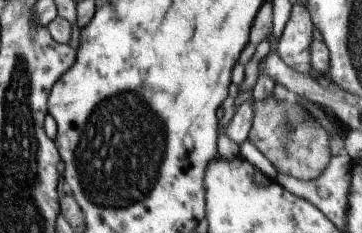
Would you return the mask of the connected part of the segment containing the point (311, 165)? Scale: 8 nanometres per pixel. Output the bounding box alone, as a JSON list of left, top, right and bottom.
[248,94,331,181]

